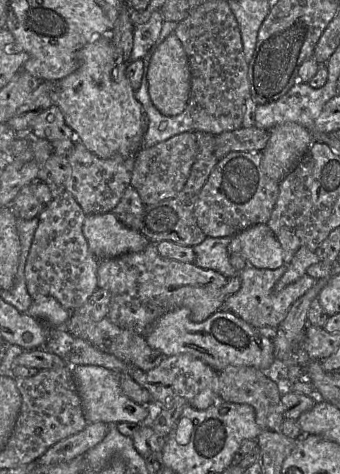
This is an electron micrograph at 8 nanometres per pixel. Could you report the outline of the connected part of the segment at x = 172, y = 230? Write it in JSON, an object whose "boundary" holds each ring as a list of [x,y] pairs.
{"boundary":[[[194,131],[194,133],[198,153],[185,186],[173,198],[145,205],[139,218],[138,231],[151,243],[157,244],[161,241],[171,241],[179,245],[194,247],[202,243],[207,237],[197,225],[194,217],[194,206],[202,187],[218,162],[214,153],[216,136],[202,131]]]}

